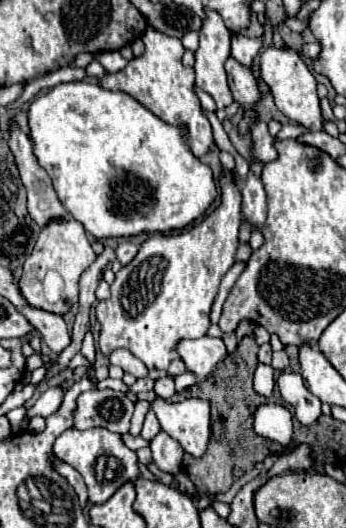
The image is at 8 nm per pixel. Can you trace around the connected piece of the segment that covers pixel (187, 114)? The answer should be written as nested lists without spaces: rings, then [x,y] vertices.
[[[147,28],[145,34],[141,36],[145,50],[141,56],[129,60],[129,64],[115,72],[115,74],[105,74],[101,80],[101,86],[107,90],[121,90],[127,92],[129,96],[135,96],[137,102],[141,102],[147,110],[151,110],[155,116],[169,124],[185,124],[189,132],[189,148],[195,156],[203,156],[209,152],[213,144],[213,134],[211,134],[211,124],[207,116],[201,112],[199,98],[193,90],[195,86],[195,70],[189,66],[181,64],[185,48],[181,46],[179,38],[169,38],[167,34],[161,34],[153,28]]]

